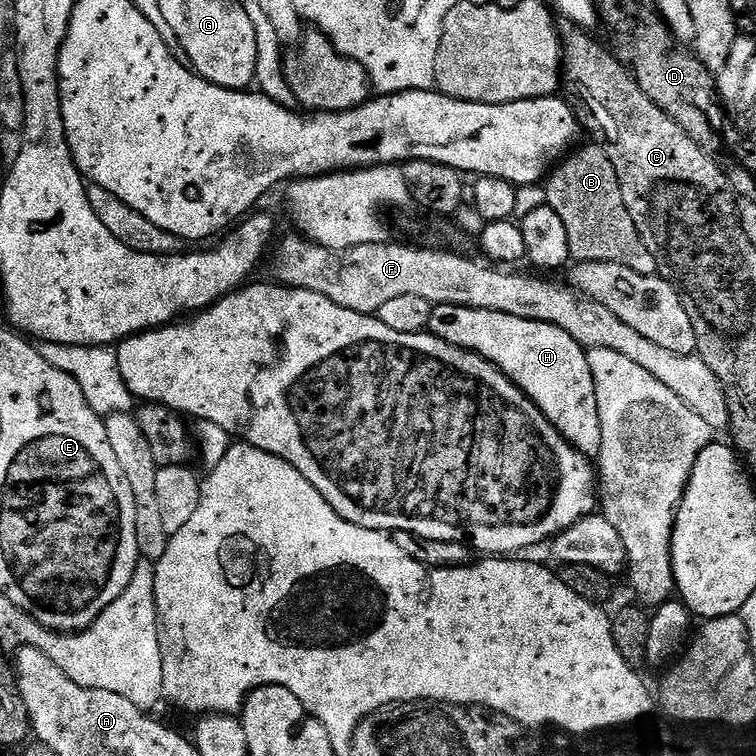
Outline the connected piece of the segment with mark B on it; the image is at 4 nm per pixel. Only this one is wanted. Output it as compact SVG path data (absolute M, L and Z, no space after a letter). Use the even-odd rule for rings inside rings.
M598 147L579 148L561 159L546 180L547 207L552 208L554 214L562 218L562 226L566 226L569 257L576 262L614 262L618 266L630 266L630 270L638 270L638 274L657 275L654 254L646 250L646 242L642 242L638 226L634 226L634 218L630 218L630 210L626 210L626 202L622 202L622 186L618 182L614 162L610 162L610 158Z

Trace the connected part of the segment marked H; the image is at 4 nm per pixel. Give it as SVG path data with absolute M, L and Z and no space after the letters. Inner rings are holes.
M437 304L433 307L428 323L431 335L447 344L464 348L490 362L505 378L519 388L542 410L542 414L562 434L562 438L574 450L589 458L599 457L602 450L602 422L598 422L598 394L594 390L594 374L590 374L588 353L566 330L550 326L546 322L534 322L526 318L514 318L514 314L502 314L494 310L482 310L470 306Z

